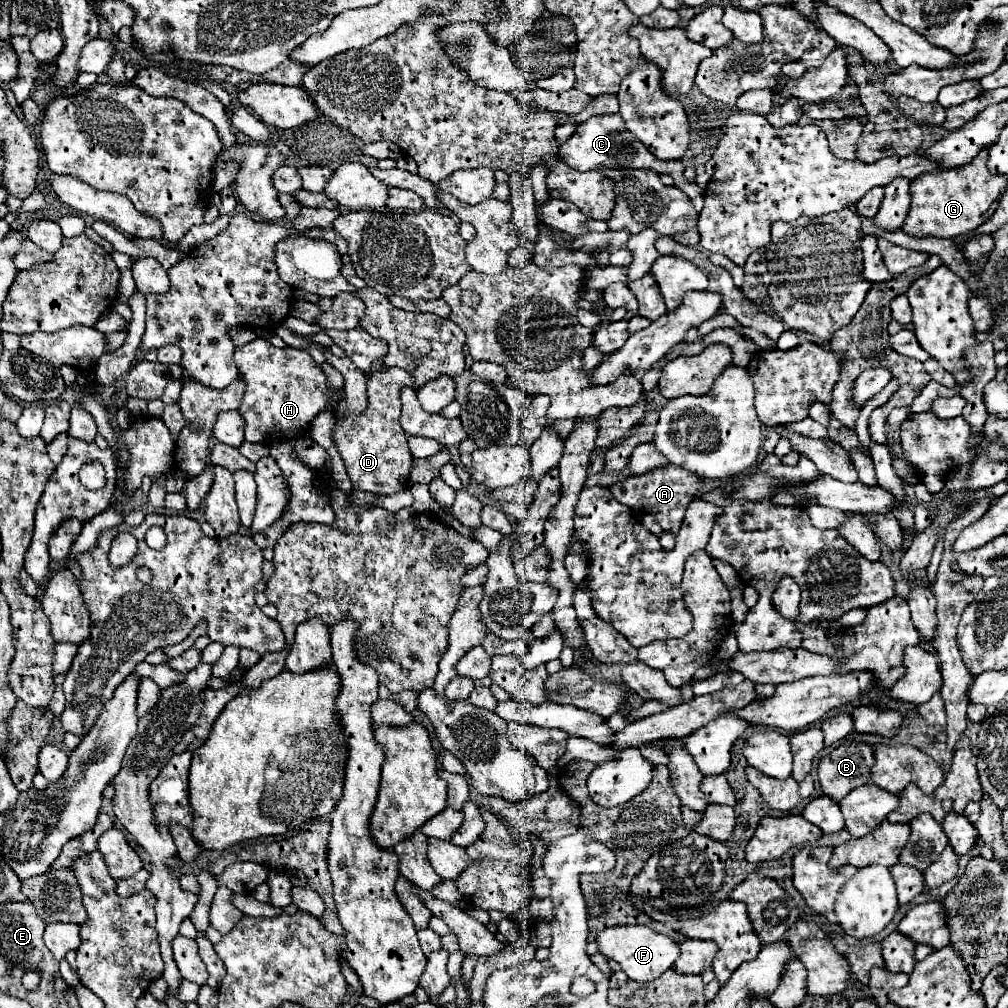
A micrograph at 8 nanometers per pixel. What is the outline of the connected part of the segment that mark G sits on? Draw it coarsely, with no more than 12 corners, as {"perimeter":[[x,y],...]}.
{"perimeter":[[987,149],[911,181],[903,231],[951,239],[989,221],[1007,177]]}

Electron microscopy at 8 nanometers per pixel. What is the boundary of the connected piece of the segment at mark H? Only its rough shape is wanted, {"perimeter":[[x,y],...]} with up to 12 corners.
{"perimeter":[[235,349],[245,439],[299,437],[333,391],[307,351]]}

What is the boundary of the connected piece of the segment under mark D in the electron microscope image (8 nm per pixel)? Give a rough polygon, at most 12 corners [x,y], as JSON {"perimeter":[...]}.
{"perimeter":[[399,367],[367,377],[369,407],[337,421],[355,489],[405,491],[413,467],[399,425]]}

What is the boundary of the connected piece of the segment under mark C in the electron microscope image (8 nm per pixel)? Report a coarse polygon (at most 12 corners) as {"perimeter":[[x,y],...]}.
{"perimeter":[[597,115],[559,145],[577,171],[637,167],[669,173],[703,209],[703,189],[683,177],[683,161],[657,159],[621,115]]}

